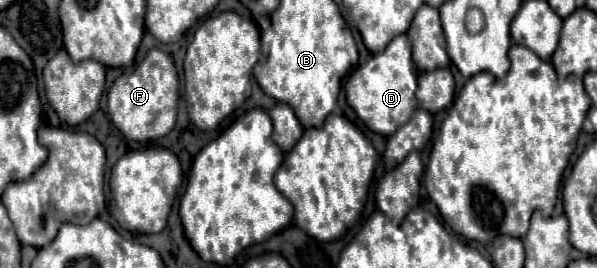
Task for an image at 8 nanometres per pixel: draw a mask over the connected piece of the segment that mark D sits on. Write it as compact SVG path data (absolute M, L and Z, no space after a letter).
M406 34L396 36L382 54L372 56L364 66L356 68L346 82L346 100L358 118L372 130L382 136L390 136L396 128L404 126L408 118L418 108L416 102L416 84L418 70L412 60L412 46Z

